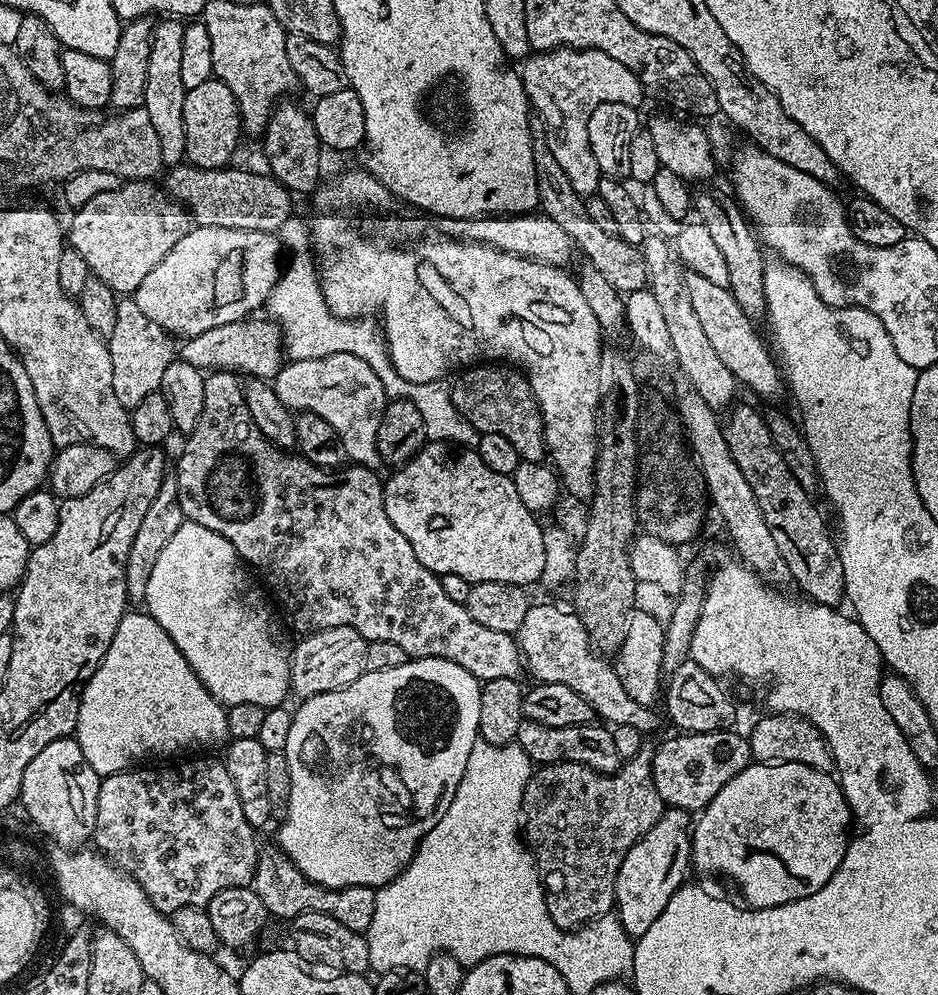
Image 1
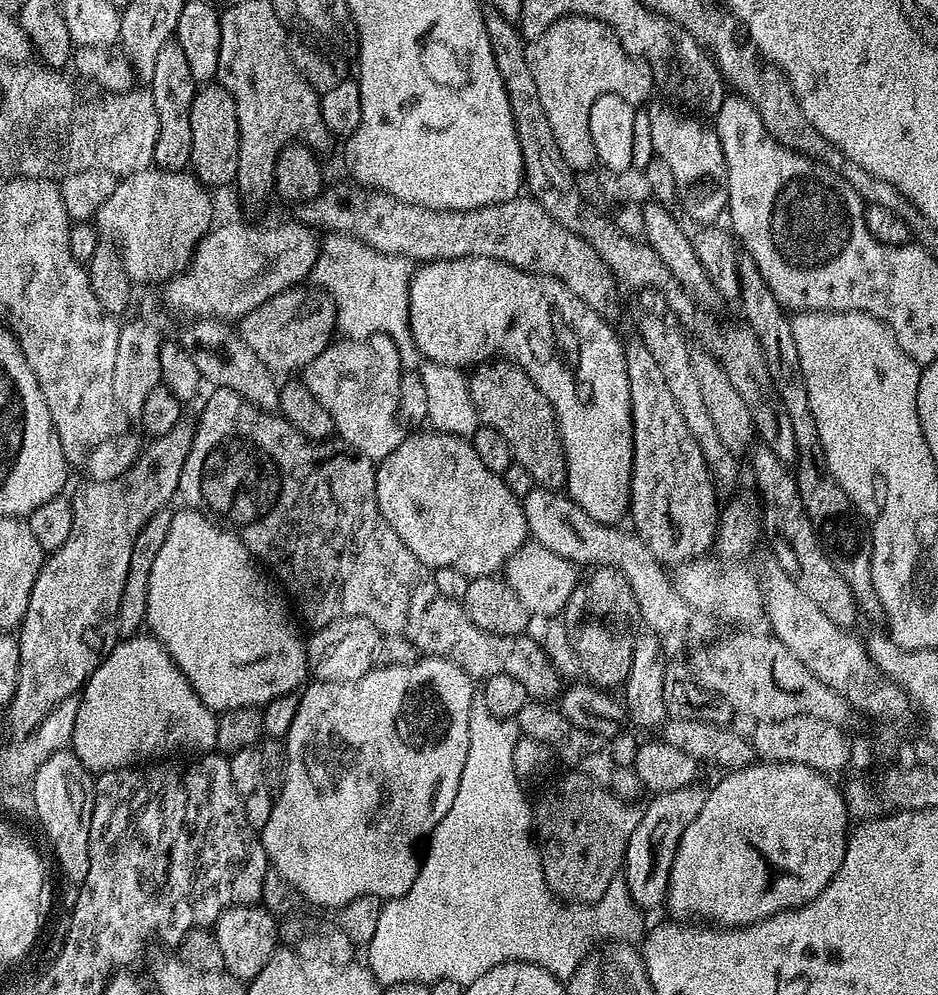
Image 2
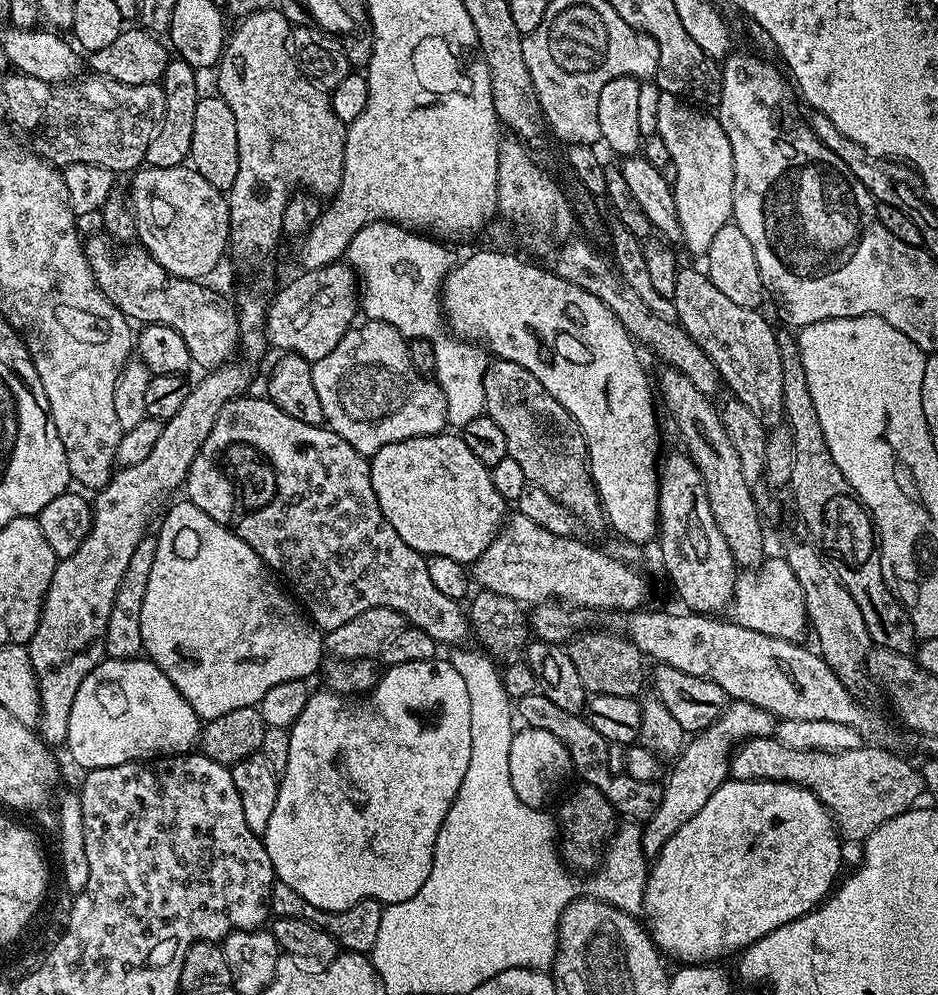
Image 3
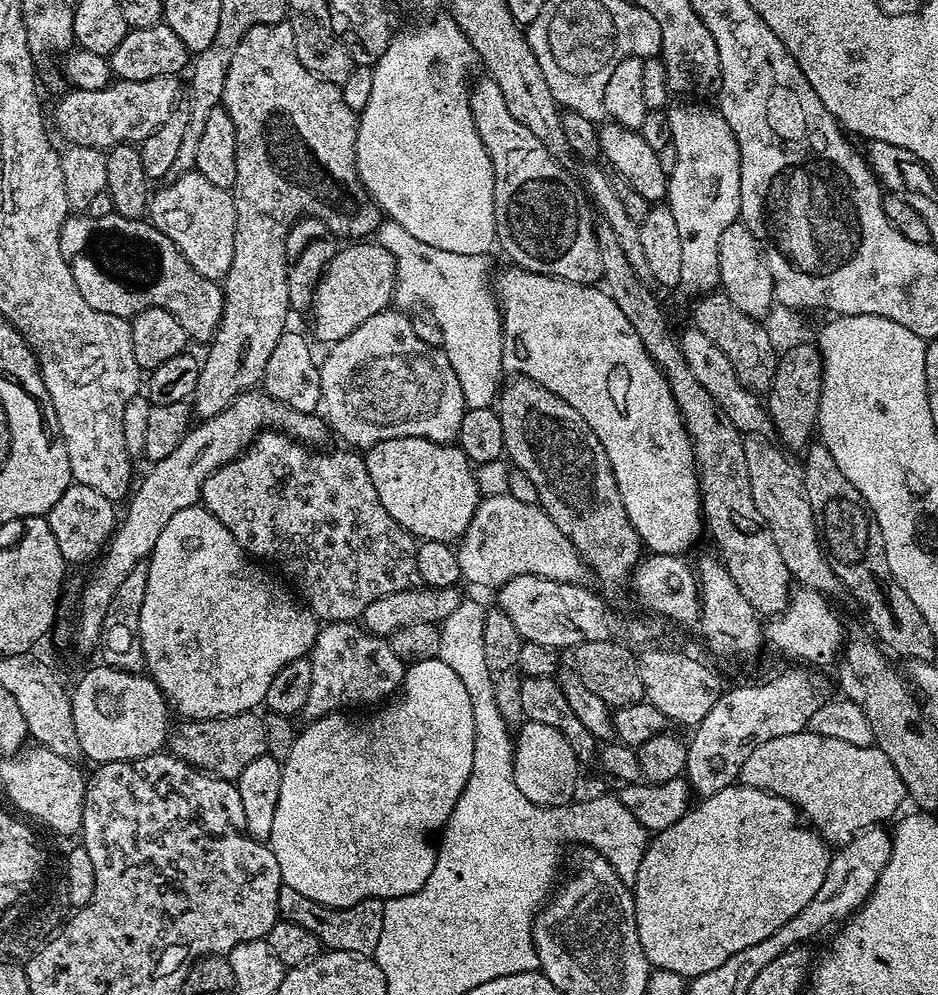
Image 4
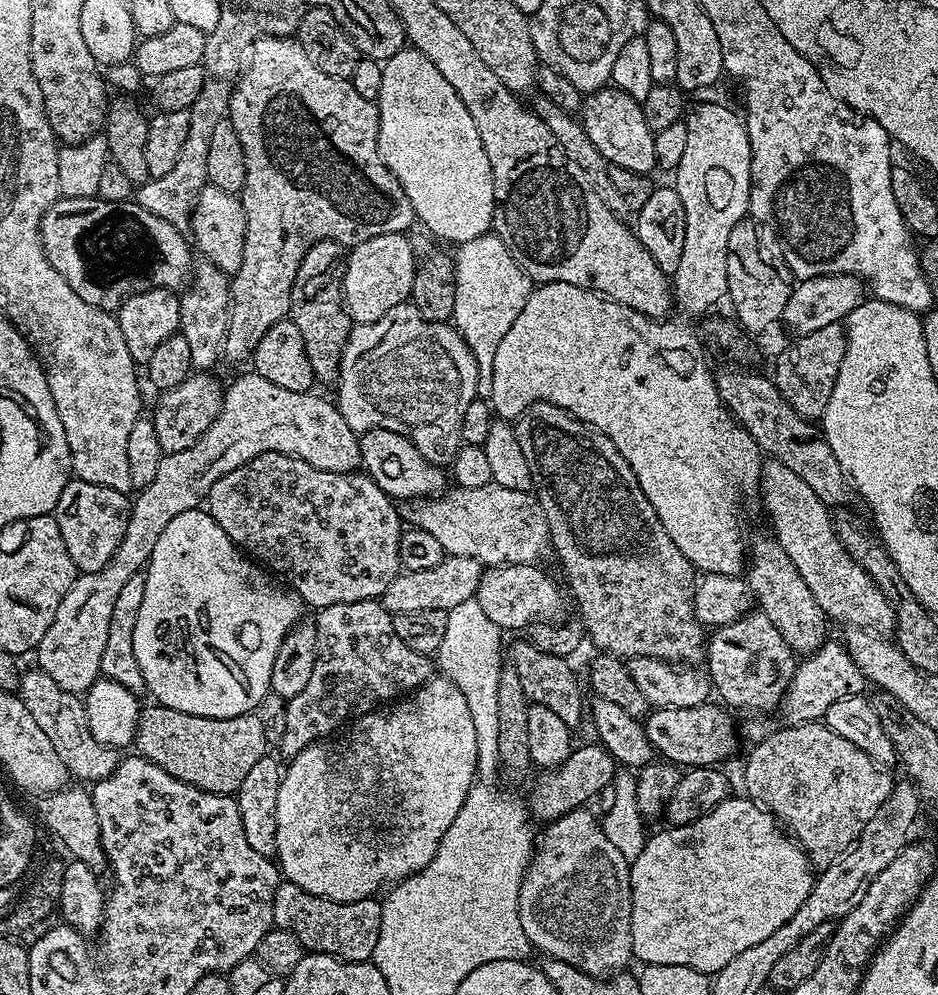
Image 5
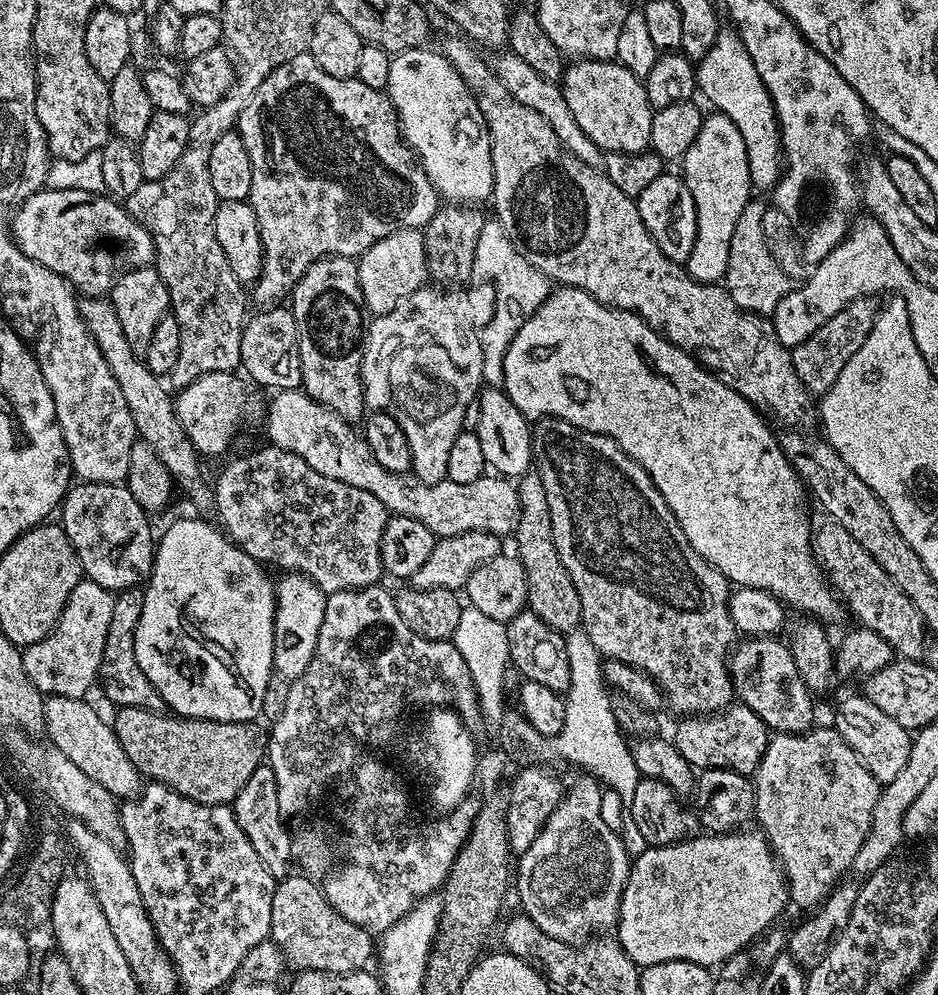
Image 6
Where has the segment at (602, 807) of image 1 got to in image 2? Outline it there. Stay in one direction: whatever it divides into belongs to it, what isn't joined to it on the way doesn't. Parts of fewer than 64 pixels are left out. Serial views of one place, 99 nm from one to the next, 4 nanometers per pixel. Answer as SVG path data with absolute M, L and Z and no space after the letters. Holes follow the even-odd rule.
M569 771L567 775L537 804L535 801L534 839L540 853L540 863L544 866L544 881L548 883L548 891L561 901L571 902L576 906L596 904L602 894L606 894L610 882L621 875L626 846L630 842L630 834L634 834L634 826L638 826L641 809L633 801L618 798L580 772Z

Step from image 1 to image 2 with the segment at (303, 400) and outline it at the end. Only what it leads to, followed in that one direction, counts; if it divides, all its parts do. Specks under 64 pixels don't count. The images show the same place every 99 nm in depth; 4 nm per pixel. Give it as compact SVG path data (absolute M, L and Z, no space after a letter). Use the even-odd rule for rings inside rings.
M383 334L371 337L370 342L340 338L329 344L326 350L322 350L322 354L318 354L318 358L314 358L314 362L310 362L302 372L302 382L310 390L310 394L314 394L314 398L318 398L318 402L322 402L326 410L330 410L330 418L334 418L339 439L366 454L366 458L373 462L384 460L390 450L394 450L404 441L406 435L405 425L398 422L402 391L400 356L401 349Z

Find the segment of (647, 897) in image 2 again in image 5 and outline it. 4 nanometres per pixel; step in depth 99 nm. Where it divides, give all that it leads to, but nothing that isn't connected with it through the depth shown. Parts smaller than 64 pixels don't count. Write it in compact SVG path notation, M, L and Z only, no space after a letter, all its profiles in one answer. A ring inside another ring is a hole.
M826 642L811 656L805 656L796 665L790 686L784 695L782 713L788 724L810 724L819 721L838 702L838 698L859 696L865 691L866 681L862 670L850 658L847 647L843 643Z

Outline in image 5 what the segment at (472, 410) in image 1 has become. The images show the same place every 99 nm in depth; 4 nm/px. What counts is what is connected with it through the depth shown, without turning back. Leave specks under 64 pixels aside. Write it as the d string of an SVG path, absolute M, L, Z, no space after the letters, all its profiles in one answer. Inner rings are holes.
M537 402L524 409L521 416L514 421L518 446L522 446L522 454L526 462L530 462L530 474L532 475L532 487L534 495L540 501L541 508L545 512L546 522L549 523L549 534L551 536L551 551L556 551L556 556L560 559L560 564L564 567L564 576L568 579L568 584L572 587L572 596L576 599L576 604L580 607L578 613L582 621L582 627L589 641L593 640L597 644L599 651L604 654L611 654L621 658L629 656L653 656L659 660L669 662L696 662L705 655L706 652L706 628L696 619L693 608L693 584L694 569L692 563L685 558L678 546L674 546L672 539L666 530L661 526L660 520L656 516L654 506L642 494L642 486L638 486L638 478L634 470L622 458L622 454L610 442L606 434L602 434L597 428L589 428L581 420L571 416L565 408L559 408L553 404Z

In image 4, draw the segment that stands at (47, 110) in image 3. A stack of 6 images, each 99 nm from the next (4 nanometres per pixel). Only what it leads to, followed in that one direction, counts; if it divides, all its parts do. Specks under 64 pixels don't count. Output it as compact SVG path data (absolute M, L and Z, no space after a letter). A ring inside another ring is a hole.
M163 76L162 78L146 78L146 82L116 80L102 90L84 90L73 87L59 97L61 100L57 102L52 116L56 119L57 130L65 136L65 141L101 150L110 149L116 144L136 146L150 134L154 134L154 130L162 126L162 122L166 122L166 118L170 118L170 114L178 106L179 100L176 99L179 96L181 99L182 96L182 88L180 92L178 81L176 76Z

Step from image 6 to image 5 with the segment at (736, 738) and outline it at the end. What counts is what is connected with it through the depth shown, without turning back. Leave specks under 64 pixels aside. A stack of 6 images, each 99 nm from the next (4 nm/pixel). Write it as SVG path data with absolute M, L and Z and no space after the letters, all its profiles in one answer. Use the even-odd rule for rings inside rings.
M715 703L685 708L652 708L643 721L646 738L659 755L660 752L664 755L661 757L665 761L685 769L723 765L723 760L736 752L736 724L732 721L733 713Z

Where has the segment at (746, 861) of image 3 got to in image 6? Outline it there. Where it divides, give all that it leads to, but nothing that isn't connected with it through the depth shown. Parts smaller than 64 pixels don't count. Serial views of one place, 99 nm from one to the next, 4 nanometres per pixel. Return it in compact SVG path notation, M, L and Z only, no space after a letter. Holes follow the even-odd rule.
M737 830L734 832L722 832L719 834L699 834L691 840L685 838L678 844L658 844L649 846L641 856L635 857L631 861L628 870L628 881L624 887L624 893L620 899L620 917L616 919L614 929L615 939L620 941L622 950L641 969L654 966L655 963L670 962L671 960L685 960L686 962L701 964L709 970L723 965L724 961L732 956L739 956L745 951L744 947L756 942L777 923L776 920L784 912L784 904L789 903L788 882L784 878L784 873L780 870L780 865L772 849L768 847L768 841L763 831L748 832L749 830Z

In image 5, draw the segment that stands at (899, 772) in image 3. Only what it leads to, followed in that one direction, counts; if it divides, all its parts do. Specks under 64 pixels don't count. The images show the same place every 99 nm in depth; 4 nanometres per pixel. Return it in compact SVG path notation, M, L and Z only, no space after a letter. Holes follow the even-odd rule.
M813 722L810 724L788 724L783 726L777 732L769 734L765 740L760 740L752 748L752 753L748 756L748 761L744 764L744 784L748 787L747 795L755 798L767 811L776 817L777 821L794 837L797 844L803 848L808 859L816 866L827 866L834 863L838 857L845 855L855 844L856 839L862 834L862 830L866 826L866 822L870 822L870 818L874 818L878 806L882 806L882 802L892 793L894 783L893 777L887 776L885 769L881 765L875 764L873 760L866 754L862 754L862 750L858 750L858 746L854 746L854 742L846 742L846 738L842 738L842 734L834 734L834 730L830 730L828 725L823 722Z

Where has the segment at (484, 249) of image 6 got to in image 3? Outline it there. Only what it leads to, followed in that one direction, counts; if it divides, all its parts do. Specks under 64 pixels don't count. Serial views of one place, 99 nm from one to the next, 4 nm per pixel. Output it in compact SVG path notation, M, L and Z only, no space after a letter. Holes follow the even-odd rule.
M375 220L372 224L362 226L356 231L354 238L348 244L346 260L362 281L362 312L367 319L386 322L397 328L406 338L423 338L431 343L436 363L434 379L446 398L448 424L453 429L462 430L474 418L485 415L484 375L490 363L490 356L479 343L476 345L476 342L457 338L446 331L442 323L442 285L454 267L454 259L452 260L450 249L443 248L442 245L435 244L424 236L427 235L409 230L405 225L390 220Z

